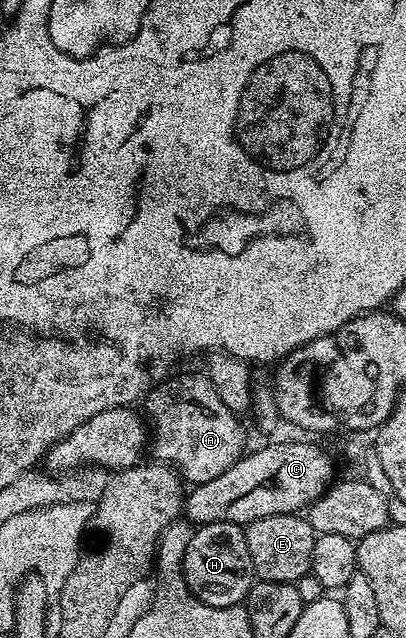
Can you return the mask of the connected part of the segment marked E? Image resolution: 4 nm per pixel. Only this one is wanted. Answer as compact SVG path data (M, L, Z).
M302 514L270 515L244 526L254 574L262 581L293 583L311 574L313 545L317 538L311 522Z

